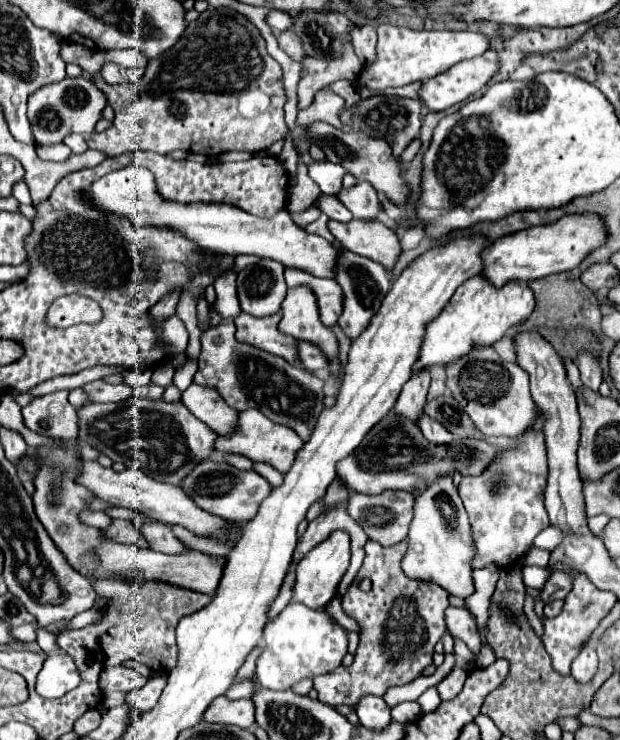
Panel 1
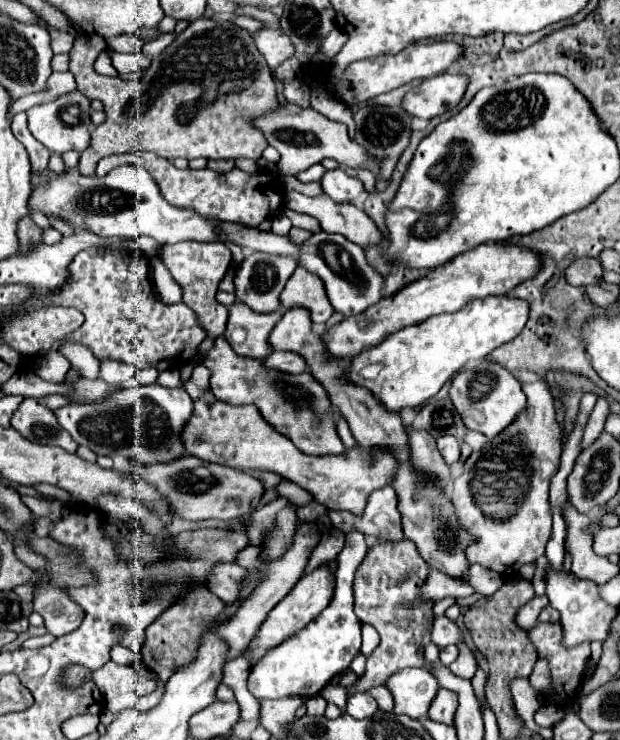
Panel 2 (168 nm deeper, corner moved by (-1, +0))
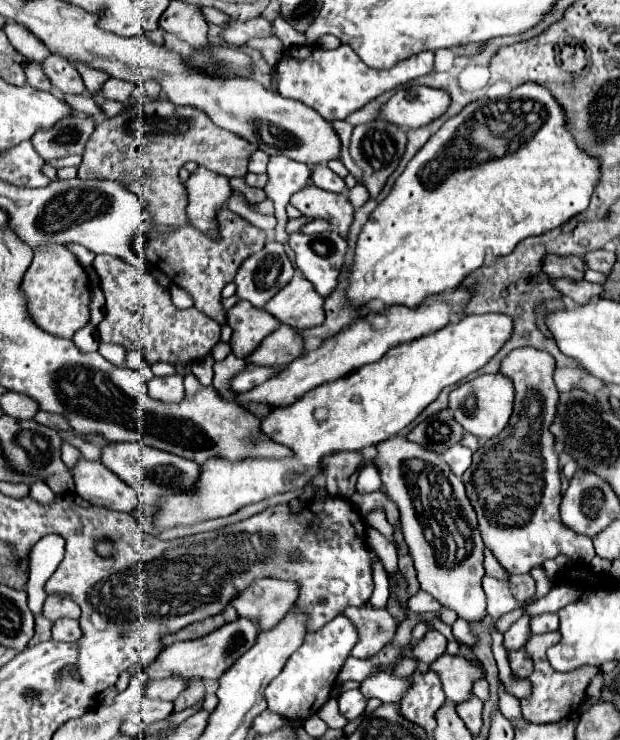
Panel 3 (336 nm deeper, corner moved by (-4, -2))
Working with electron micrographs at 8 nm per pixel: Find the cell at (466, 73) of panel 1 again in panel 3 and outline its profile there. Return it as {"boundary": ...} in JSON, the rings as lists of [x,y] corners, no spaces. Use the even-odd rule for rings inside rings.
{"boundary":[[[429,86],[397,90],[381,108],[381,116],[399,128],[417,128],[433,122],[449,108],[449,94]]]}

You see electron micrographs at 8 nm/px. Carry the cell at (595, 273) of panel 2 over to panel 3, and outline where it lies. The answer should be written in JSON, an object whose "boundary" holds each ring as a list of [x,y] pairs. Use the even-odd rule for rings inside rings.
{"boundary":[[[547,254],[543,260],[543,272],[549,278],[571,278],[581,280],[585,270],[585,262],[579,256],[555,256]]]}

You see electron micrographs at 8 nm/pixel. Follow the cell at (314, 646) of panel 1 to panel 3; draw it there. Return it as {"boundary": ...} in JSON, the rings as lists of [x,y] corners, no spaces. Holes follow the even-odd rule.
{"boundary":[[[337,616],[319,632],[307,634],[305,642],[291,654],[281,674],[275,680],[271,680],[271,684],[265,690],[269,710],[287,720],[305,720],[313,716],[329,700],[335,688],[335,678],[345,660],[349,658],[355,642],[357,642],[355,626],[345,616]]]}

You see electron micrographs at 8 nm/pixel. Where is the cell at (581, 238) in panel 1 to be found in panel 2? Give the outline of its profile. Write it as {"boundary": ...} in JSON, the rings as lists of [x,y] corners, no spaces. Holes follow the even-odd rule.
{"boundary":[[[488,242],[484,246],[478,246],[476,250],[468,250],[468,254],[460,254],[452,262],[446,262],[444,266],[430,270],[426,276],[408,284],[400,292],[382,298],[366,312],[344,318],[338,326],[330,328],[324,334],[326,348],[332,356],[352,358],[364,348],[380,344],[386,336],[390,336],[392,332],[404,326],[424,322],[426,318],[442,312],[456,312],[474,298],[508,294],[512,286],[518,286],[520,282],[532,278],[532,274],[540,270],[540,262],[542,262],[542,254],[536,254],[536,250],[524,250],[524,246],[516,246],[516,244]]]}

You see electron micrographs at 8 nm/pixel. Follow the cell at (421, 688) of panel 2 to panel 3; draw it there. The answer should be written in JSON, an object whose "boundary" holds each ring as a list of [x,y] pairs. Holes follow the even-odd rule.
{"boundary":[[[377,672],[361,682],[361,692],[367,698],[379,698],[381,702],[393,702],[399,704],[403,698],[403,692],[409,688],[409,678],[395,678],[391,672]]]}

